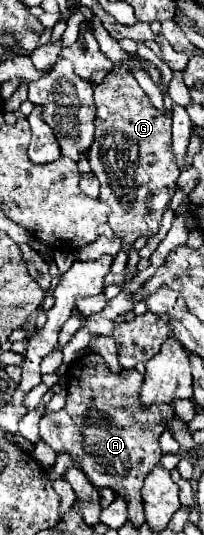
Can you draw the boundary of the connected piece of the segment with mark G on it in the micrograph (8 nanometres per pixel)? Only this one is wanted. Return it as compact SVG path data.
M114 68L102 84L94 86L94 102L96 102L96 138L92 150L88 152L88 160L94 176L100 180L100 200L112 208L108 216L108 224L116 236L122 240L122 250L130 252L132 244L144 236L150 238L160 230L162 214L170 204L176 188L176 180L180 170L176 166L176 158L172 152L172 120L164 116L158 108L152 106L146 92L138 86L128 68Z

